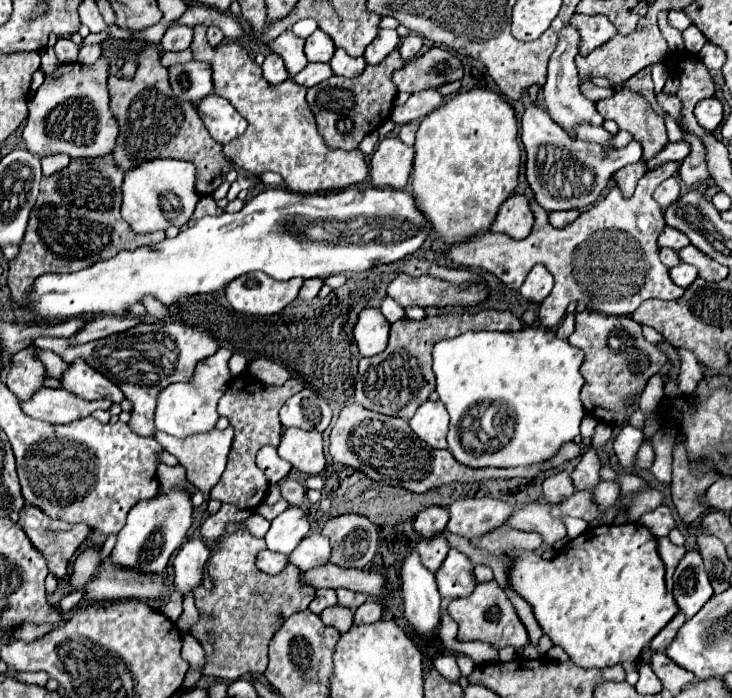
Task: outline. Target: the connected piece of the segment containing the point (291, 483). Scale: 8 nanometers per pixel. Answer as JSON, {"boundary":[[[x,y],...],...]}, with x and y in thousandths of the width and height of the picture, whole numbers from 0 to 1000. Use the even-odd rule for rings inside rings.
{"boundary":[[[391,688],[385,696],[385,713],[393,719],[393,722],[402,722],[402,725],[413,725],[415,722],[415,713],[418,713],[418,702],[410,691],[404,688]]]}

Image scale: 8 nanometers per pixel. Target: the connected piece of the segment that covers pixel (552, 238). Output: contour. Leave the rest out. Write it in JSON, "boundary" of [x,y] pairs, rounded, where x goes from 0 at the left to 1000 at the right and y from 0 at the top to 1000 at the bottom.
{"boundary":[[[910,232],[896,244],[885,244],[872,258],[869,275],[861,284],[852,284],[850,272],[836,266],[820,289],[814,287],[809,298],[765,330],[751,321],[749,304],[732,287],[724,287],[732,318],[721,341],[702,344],[689,335],[656,335],[639,350],[612,355],[612,370],[623,381],[656,384],[675,393],[694,413],[710,413],[716,393],[727,381],[743,378],[758,401],[754,418],[736,443],[735,456],[743,470],[760,470],[773,453],[779,433],[798,433],[803,444],[828,453],[858,453],[866,450],[880,430],[929,427],[934,413],[915,401],[913,384],[902,375],[902,352],[896,344],[910,318],[904,315],[902,295],[891,284],[902,261],[921,252],[926,238],[929,232]]]}

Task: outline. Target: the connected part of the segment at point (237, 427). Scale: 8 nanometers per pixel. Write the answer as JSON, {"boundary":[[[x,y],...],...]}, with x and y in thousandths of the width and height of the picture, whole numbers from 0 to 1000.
{"boundary":[[[328,536],[317,544],[309,567],[301,570],[298,590],[301,596],[309,596],[314,602],[314,610],[320,610],[320,636],[311,650],[309,673],[298,688],[298,693],[287,702],[287,713],[320,722],[333,731],[347,731],[347,725],[352,725],[363,713],[366,691],[355,676],[355,670],[347,665],[347,656],[358,639],[363,636],[377,639],[383,633],[385,607],[380,599],[380,587],[396,567],[402,567],[410,559],[413,550],[407,542],[396,542],[388,553],[361,553],[342,536]]]}

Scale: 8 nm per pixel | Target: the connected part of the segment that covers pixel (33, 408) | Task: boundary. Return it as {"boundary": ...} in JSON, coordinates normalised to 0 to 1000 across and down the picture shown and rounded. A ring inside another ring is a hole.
{"boundary":[[[57,556],[57,562],[49,562],[44,573],[27,579],[30,587],[49,599],[60,602],[66,607],[96,607],[101,602],[123,596],[128,587],[148,587],[153,582],[150,573],[131,573],[120,576],[107,570],[104,564],[93,559],[74,559],[74,556]]]}

